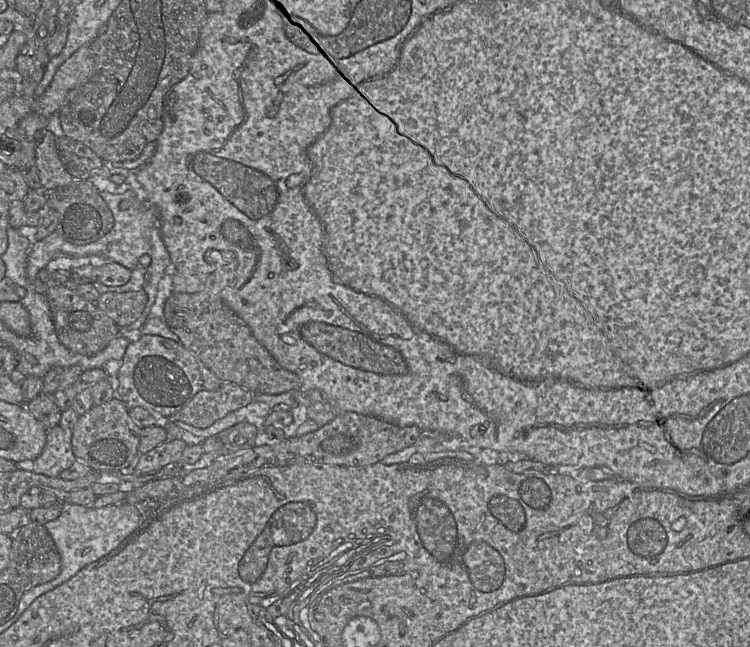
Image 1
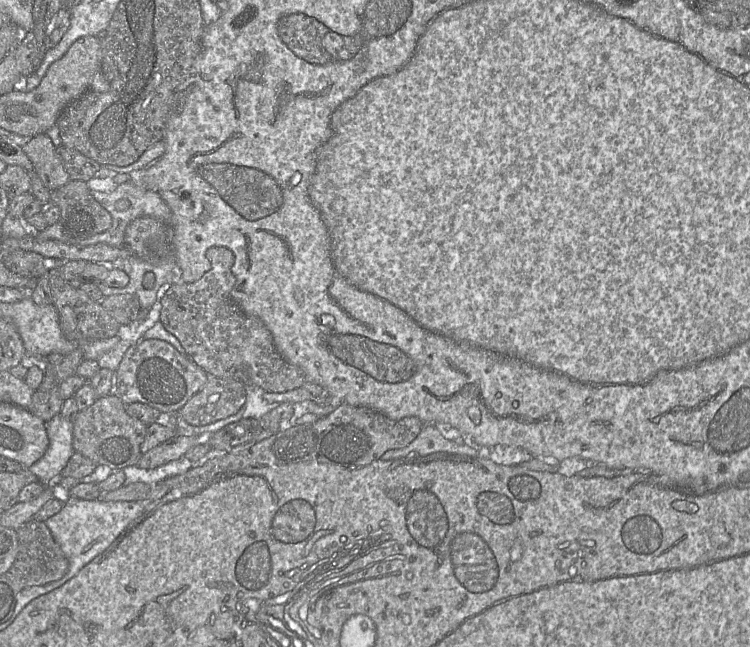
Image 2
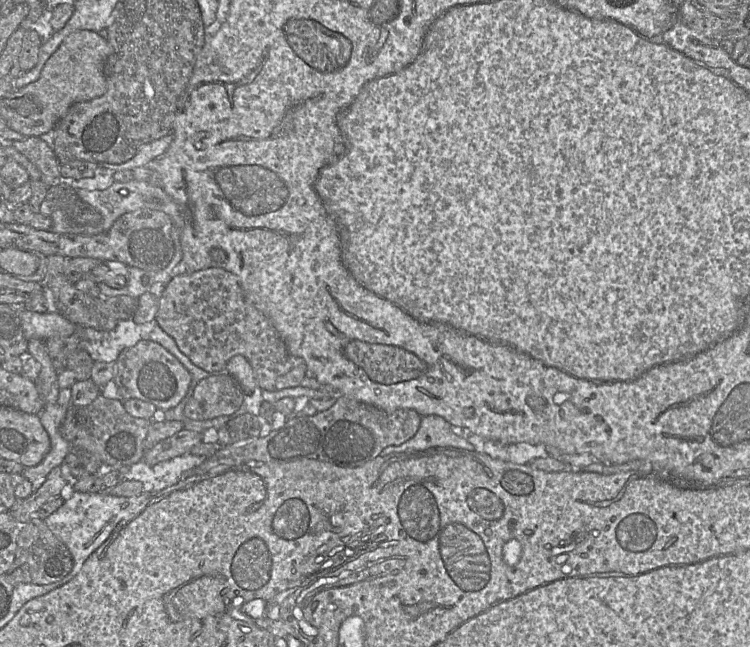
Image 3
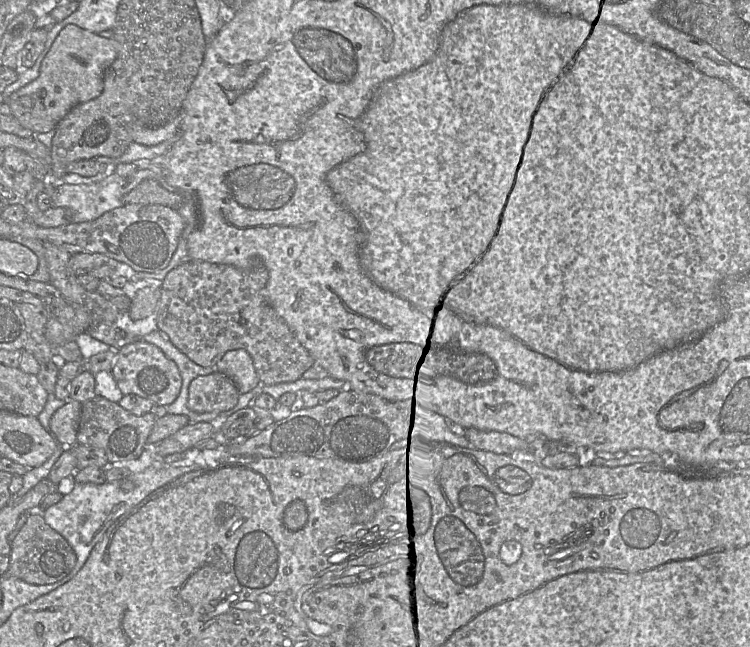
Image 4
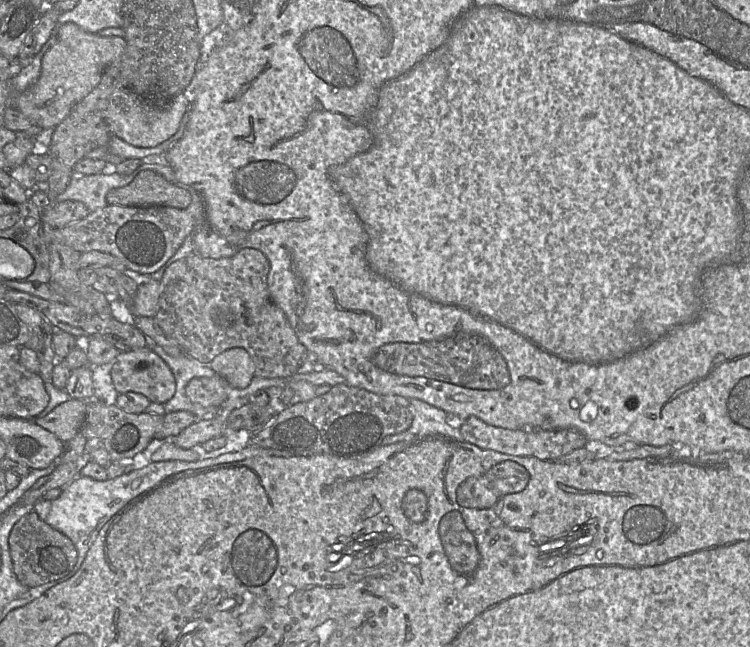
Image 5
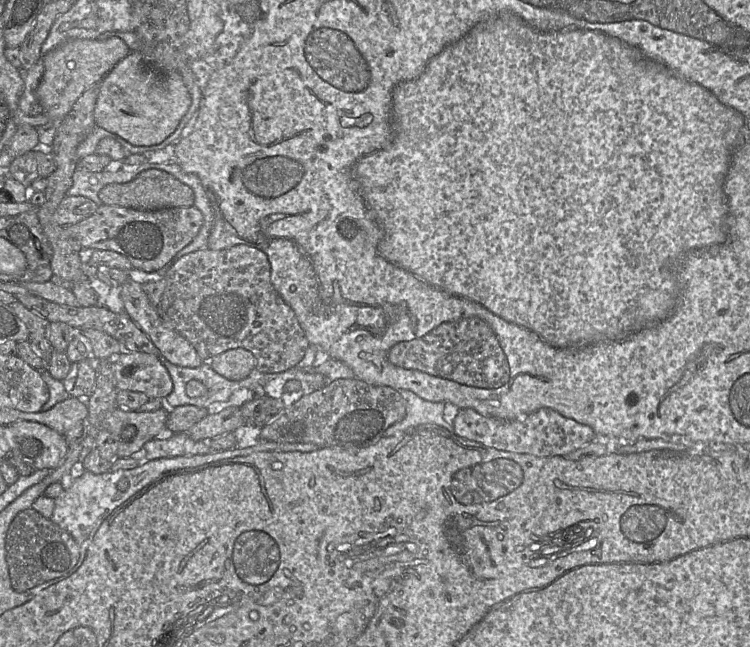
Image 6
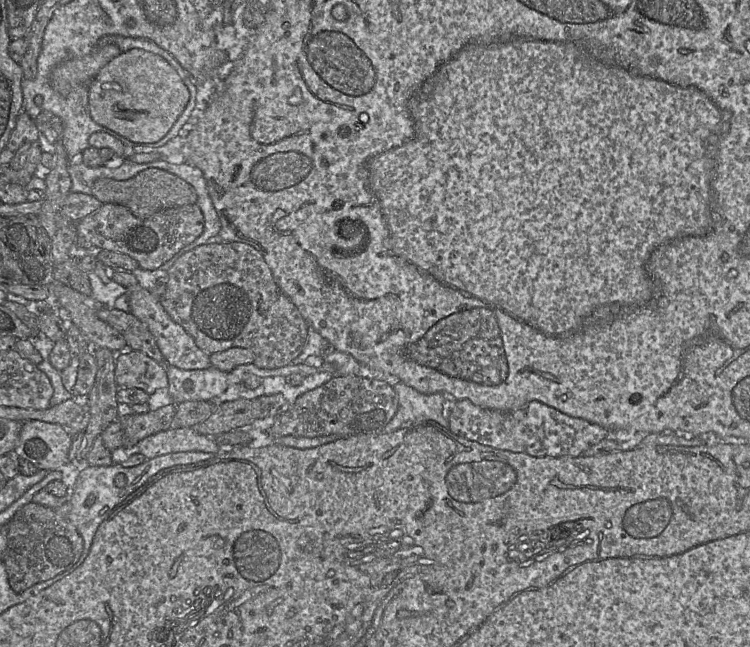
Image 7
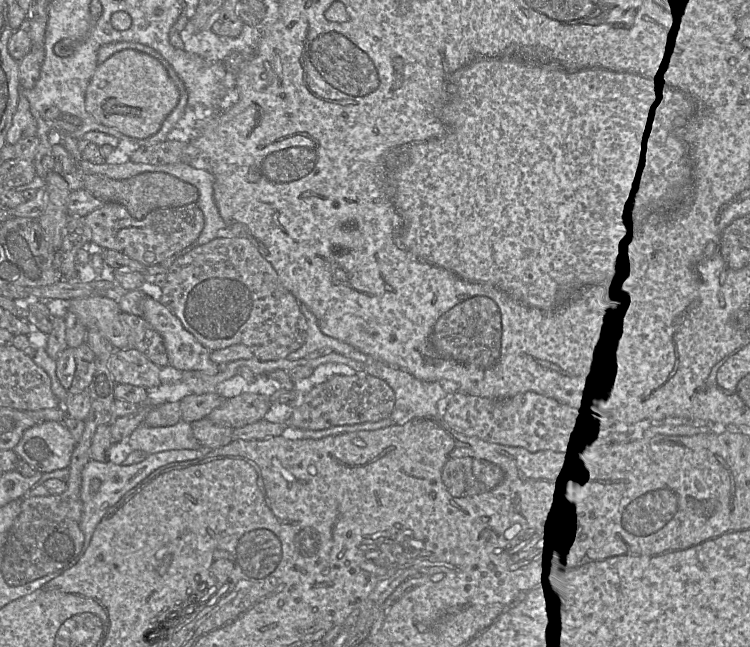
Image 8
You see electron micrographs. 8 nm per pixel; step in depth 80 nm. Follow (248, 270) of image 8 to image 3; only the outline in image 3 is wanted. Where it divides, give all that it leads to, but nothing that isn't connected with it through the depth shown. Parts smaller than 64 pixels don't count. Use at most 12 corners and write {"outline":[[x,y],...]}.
{"outline":[[222,267],[172,277],[155,320],[209,374],[242,355],[263,390],[305,360]]}

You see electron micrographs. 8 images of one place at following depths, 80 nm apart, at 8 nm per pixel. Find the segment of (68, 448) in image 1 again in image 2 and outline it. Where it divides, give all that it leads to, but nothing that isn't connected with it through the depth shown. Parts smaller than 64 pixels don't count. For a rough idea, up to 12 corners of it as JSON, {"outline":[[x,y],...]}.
{"outline":[[45,422],[49,446],[26,469],[52,487],[75,452],[73,422]]}

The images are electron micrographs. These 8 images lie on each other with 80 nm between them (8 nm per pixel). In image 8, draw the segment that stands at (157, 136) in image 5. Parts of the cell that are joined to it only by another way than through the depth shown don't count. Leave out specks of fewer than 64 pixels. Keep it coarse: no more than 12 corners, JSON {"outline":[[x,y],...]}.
{"outline":[[126,49],[86,89],[93,118],[156,134],[180,92],[156,58]]}

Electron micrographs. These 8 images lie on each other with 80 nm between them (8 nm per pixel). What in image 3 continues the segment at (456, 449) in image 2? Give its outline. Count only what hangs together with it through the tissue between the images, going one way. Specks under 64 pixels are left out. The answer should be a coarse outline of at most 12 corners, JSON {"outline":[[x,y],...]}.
{"outline":[[422,416],[416,434],[381,456],[433,447],[474,451],[441,416]]}

